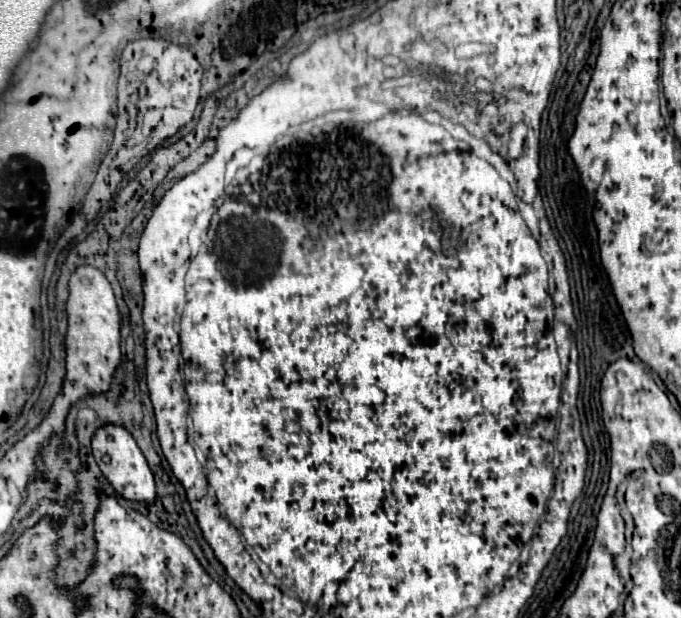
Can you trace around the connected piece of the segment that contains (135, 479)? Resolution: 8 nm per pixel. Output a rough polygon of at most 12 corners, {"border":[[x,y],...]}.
{"border":[[125,428],[95,432],[93,456],[119,496],[155,502],[153,472]]}

